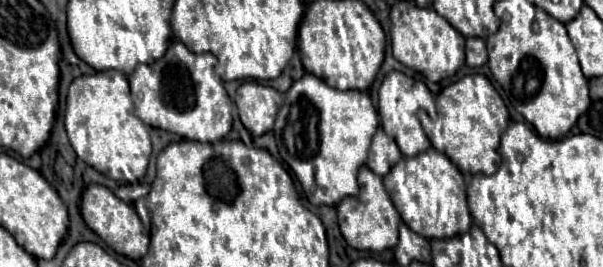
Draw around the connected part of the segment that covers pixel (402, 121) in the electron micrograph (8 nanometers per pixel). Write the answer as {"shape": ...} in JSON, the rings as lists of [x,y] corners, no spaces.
{"shape":[[[390,72],[378,92],[378,114],[380,114],[380,124],[388,136],[392,136],[404,156],[416,156],[430,148],[430,140],[426,138],[420,120],[418,120],[418,110],[434,110],[434,96],[426,88],[426,84],[418,84],[418,80],[408,78],[402,72]]]}

